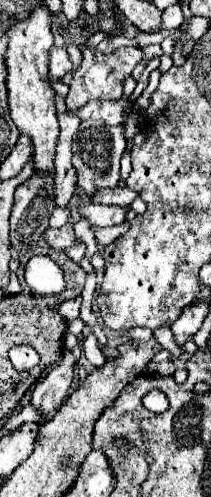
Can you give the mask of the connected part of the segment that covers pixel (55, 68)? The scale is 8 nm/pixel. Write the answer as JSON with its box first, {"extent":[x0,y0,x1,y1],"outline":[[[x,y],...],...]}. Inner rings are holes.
{"extent":[50,47,72,79],"outline":[[[52,47],[50,49],[50,75],[54,79],[62,79],[72,69],[72,61],[64,47]]]}

